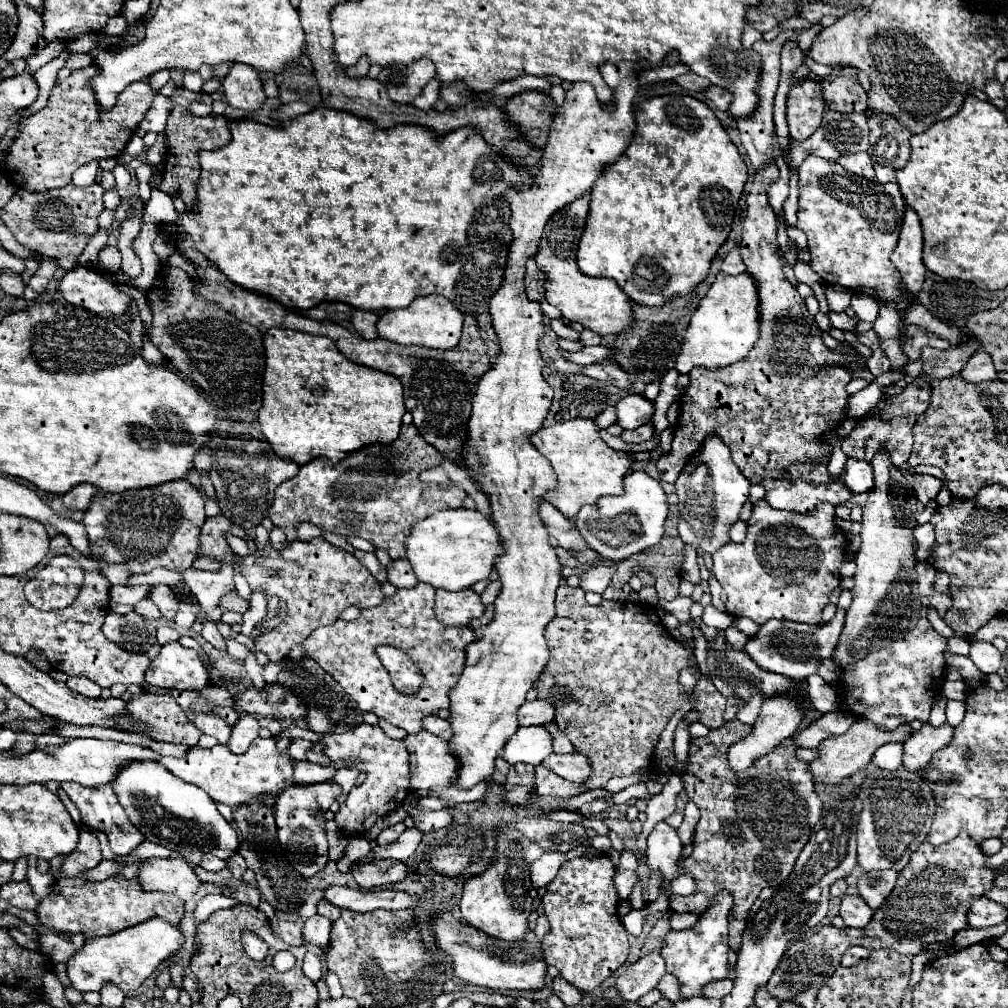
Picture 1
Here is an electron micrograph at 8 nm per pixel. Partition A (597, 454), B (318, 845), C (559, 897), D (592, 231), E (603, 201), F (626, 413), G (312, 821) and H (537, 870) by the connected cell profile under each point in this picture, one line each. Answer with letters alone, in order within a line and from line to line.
A
B G
C
D E
F
H

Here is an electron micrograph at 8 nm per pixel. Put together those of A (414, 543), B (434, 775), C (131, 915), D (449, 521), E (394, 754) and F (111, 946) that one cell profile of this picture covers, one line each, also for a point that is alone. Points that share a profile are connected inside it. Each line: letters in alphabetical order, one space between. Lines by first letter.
A D
B
C
E
F

